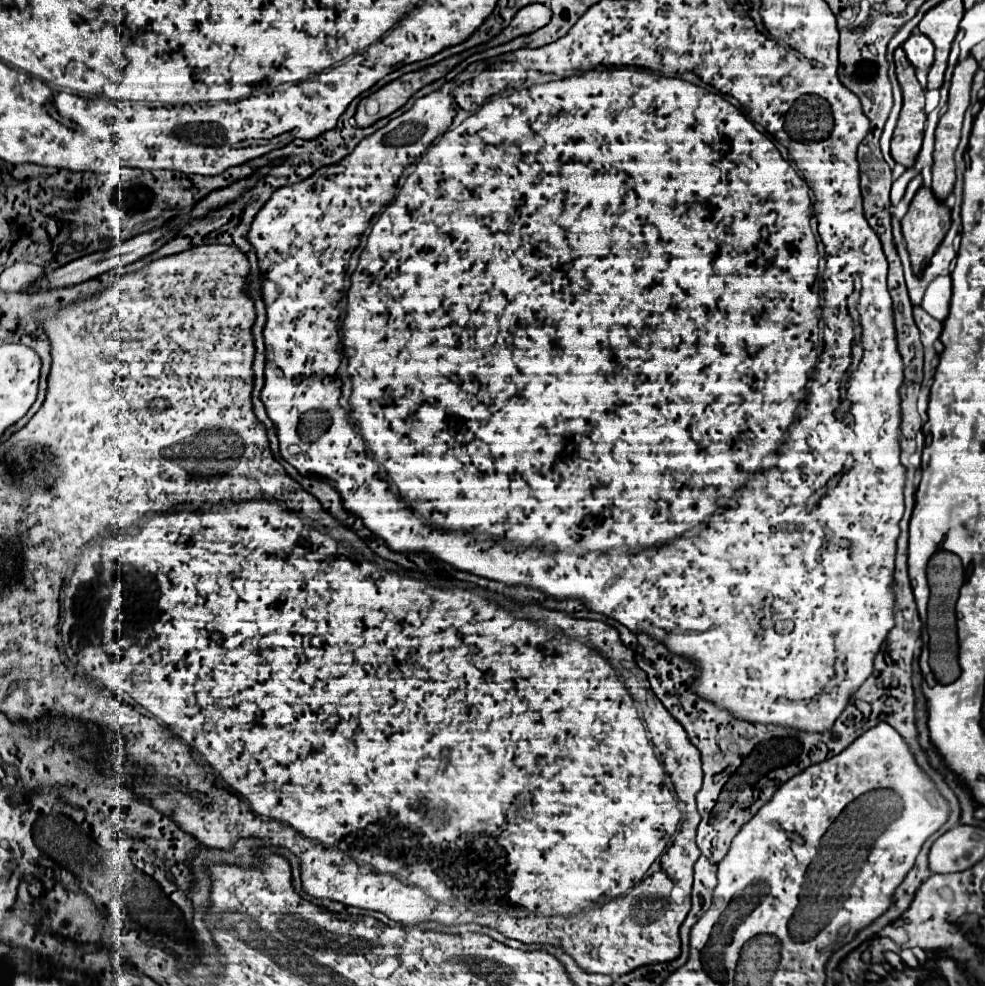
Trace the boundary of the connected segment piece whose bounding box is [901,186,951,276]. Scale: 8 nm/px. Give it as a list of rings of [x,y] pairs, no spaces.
[[[921,186],[915,194],[915,198],[911,200],[909,204],[909,210],[907,214],[903,216],[901,220],[901,226],[903,226],[903,236],[905,236],[905,244],[907,244],[907,250],[909,250],[909,256],[911,256],[911,266],[913,266],[913,272],[919,276],[921,270],[927,266],[929,258],[933,256],[933,252],[937,250],[937,246],[941,244],[941,240],[945,238],[949,226],[951,226],[951,210],[947,208],[947,204],[939,204],[939,200],[935,200],[931,188],[927,186]]]

